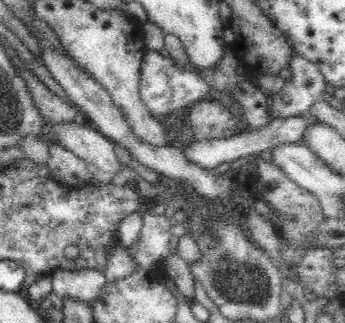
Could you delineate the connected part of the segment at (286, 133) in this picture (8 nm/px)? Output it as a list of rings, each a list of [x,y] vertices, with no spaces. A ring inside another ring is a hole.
[[[309,115],[290,116],[285,119],[274,118],[269,122],[269,125],[264,125],[253,131],[246,130],[243,133],[232,135],[228,138],[194,140],[185,151],[182,149],[182,152],[186,155],[186,159],[190,160],[190,163],[206,169],[215,169],[222,163],[231,163],[242,157],[252,158],[257,156],[259,152],[269,152],[274,146],[278,146],[278,144],[302,142],[302,133],[306,125],[311,121],[315,121],[315,119]]]

